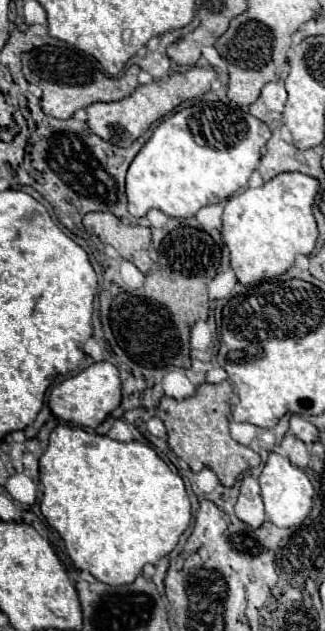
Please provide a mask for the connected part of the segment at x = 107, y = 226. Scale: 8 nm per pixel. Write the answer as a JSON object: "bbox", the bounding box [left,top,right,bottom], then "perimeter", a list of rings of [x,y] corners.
{"bbox":[83,212,151,272],"perimeter":[[[89,212],[83,216],[83,226],[87,232],[99,236],[103,244],[111,244],[125,260],[133,262],[141,272],[149,272],[151,258],[149,258],[149,244],[151,244],[151,230],[143,226],[125,226],[117,216],[111,212]]]}

